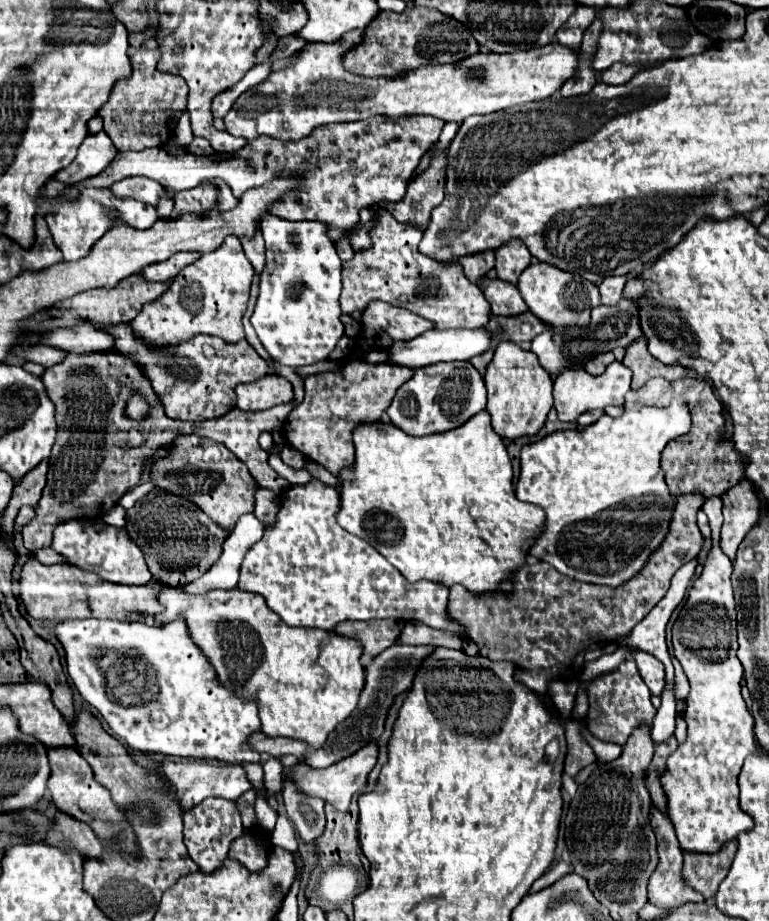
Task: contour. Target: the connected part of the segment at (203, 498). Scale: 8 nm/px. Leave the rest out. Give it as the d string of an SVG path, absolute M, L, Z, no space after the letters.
M178 434L166 454L152 460L150 482L154 488L168 490L170 494L194 502L226 532L234 528L234 522L240 518L240 514L254 510L254 486L258 486L246 464L238 460L226 446L198 434Z

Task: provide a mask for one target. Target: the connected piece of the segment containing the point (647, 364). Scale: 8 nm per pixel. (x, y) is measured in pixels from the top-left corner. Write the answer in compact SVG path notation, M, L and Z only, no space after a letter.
M636 340L626 348L626 356L622 360L624 366L628 366L632 370L632 388L640 388L642 384L646 384L650 378L662 376L666 380L678 380L688 376L688 370L682 366L666 366L662 362L658 362L648 350L646 350L646 340Z

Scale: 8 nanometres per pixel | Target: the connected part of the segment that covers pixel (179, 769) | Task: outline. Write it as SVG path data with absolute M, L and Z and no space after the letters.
M166 760L166 768L164 768L164 776L176 786L176 790L180 792L180 802L184 810L190 810L194 806L198 806L200 802L204 802L210 796L220 796L220 798L228 798L228 800L236 800L242 792L246 792L250 788L250 782L242 770L242 766L228 766L228 768L216 768L216 766L208 766L208 764L198 764L198 762L170 762Z

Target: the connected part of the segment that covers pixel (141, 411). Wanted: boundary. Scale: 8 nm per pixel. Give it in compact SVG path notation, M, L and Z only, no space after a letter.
M134 396L126 410L128 410L126 414L130 414L130 418L144 418L146 416L146 402L142 402L142 398Z

